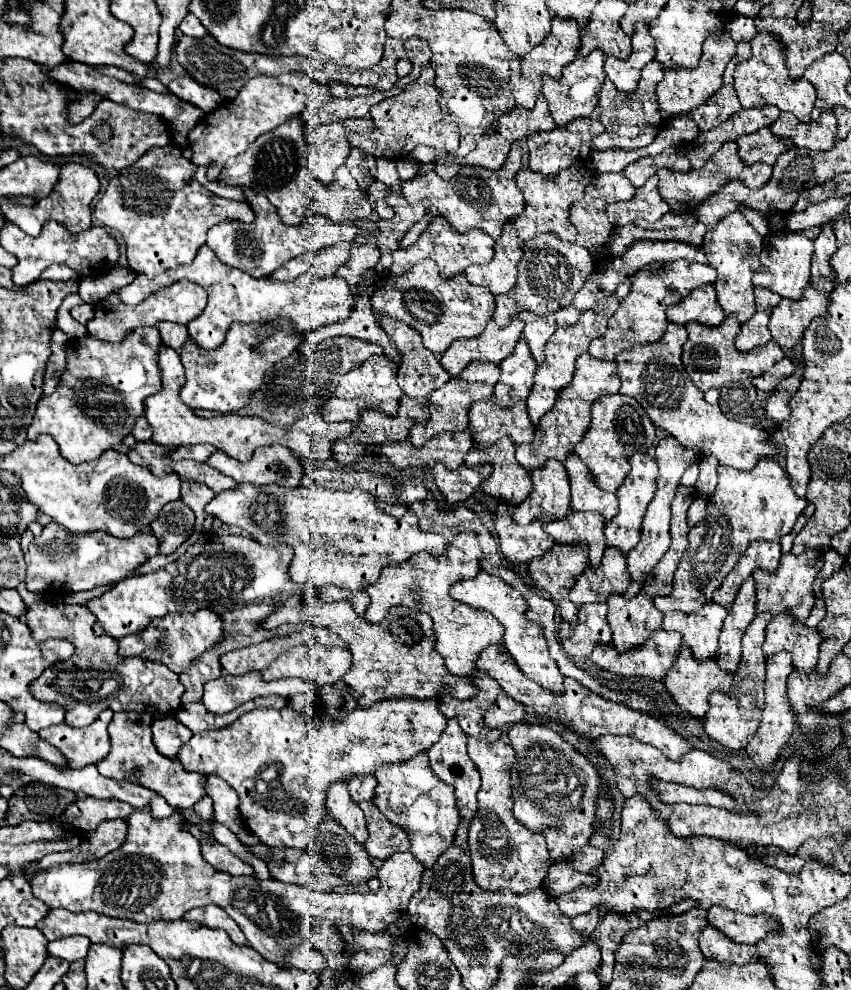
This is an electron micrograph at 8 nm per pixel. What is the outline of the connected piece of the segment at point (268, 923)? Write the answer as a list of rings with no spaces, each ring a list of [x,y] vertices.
[[[135,810],[127,820],[127,840],[121,848],[89,864],[61,864],[39,872],[31,882],[33,896],[43,900],[49,908],[65,908],[69,912],[93,910],[141,924],[181,920],[191,908],[217,904],[239,924],[249,946],[277,966],[283,966],[285,954],[293,946],[309,940],[323,952],[329,968],[347,970],[351,956],[359,948],[351,936],[353,928],[381,932],[397,922],[407,912],[409,898],[419,890],[425,870],[411,852],[389,856],[379,872],[391,876],[381,876],[381,888],[375,894],[313,892],[297,884],[283,884],[275,878],[239,878],[211,868],[201,856],[199,842],[179,828],[179,820],[183,820],[179,810],[171,820],[151,820],[147,812]]]

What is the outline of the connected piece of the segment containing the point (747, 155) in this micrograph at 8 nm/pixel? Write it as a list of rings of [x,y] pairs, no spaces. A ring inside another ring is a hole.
[[[763,128],[759,132],[753,132],[751,136],[739,136],[737,150],[739,150],[739,158],[746,165],[765,162],[765,164],[773,166],[775,160],[779,158],[779,154],[789,150],[789,144],[785,140],[779,140],[777,136],[773,136],[769,128]]]

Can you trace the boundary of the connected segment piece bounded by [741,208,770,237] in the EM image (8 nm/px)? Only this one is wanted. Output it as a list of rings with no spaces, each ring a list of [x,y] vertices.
[[[741,208],[741,212],[747,216],[749,224],[751,224],[762,237],[768,236],[770,232],[769,221],[765,216],[759,214],[759,212],[755,212],[755,210],[749,210],[749,208]]]

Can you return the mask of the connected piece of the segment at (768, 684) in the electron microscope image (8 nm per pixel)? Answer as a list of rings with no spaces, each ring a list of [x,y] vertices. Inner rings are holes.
[[[779,652],[779,656],[773,656],[767,660],[767,680],[765,680],[765,710],[763,710],[763,720],[757,730],[757,734],[749,740],[745,752],[753,760],[753,764],[759,770],[771,770],[773,764],[777,762],[781,750],[789,744],[789,738],[793,734],[795,720],[791,716],[791,708],[787,708],[787,678],[791,674],[791,656],[787,652]]]

